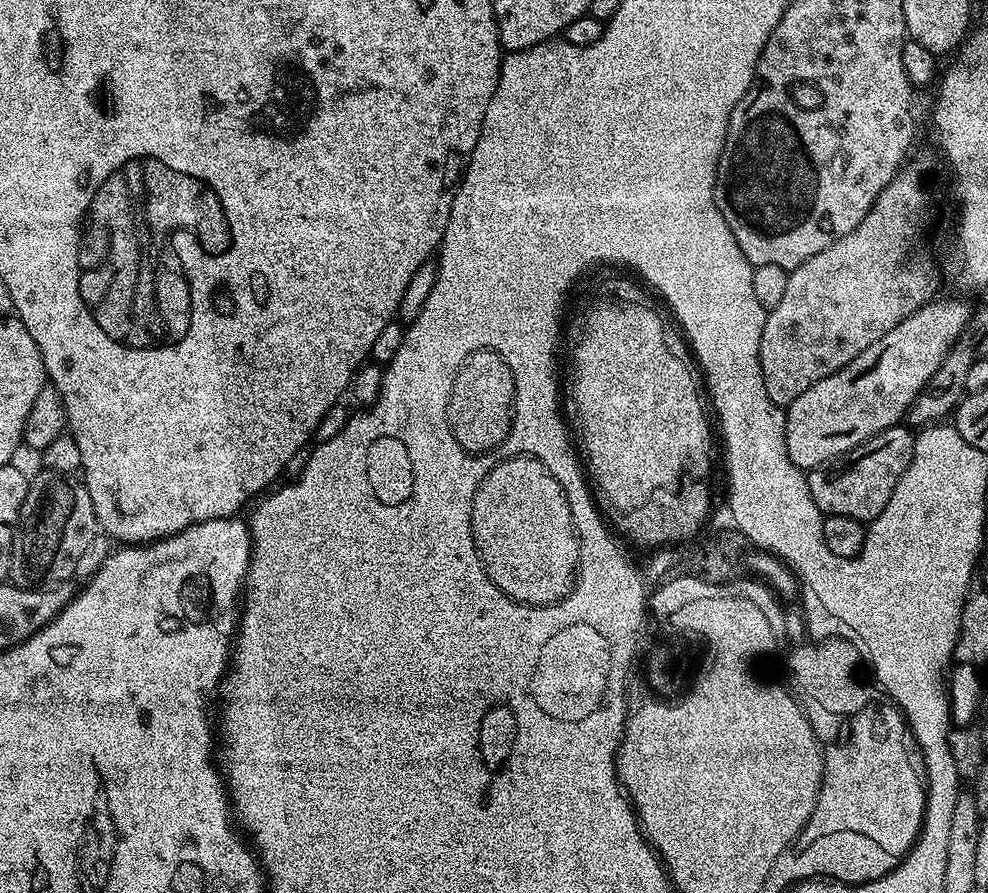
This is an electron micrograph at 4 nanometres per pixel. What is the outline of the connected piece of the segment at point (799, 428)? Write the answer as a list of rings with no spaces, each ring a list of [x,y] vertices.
[[[933,299],[923,304],[917,312],[910,314],[890,334],[882,334],[874,346],[866,346],[858,358],[851,360],[842,370],[822,378],[822,382],[814,382],[806,394],[798,394],[794,402],[786,408],[786,450],[790,454],[790,462],[794,466],[811,470],[821,467],[838,456],[844,455],[852,448],[857,448],[882,430],[895,428],[907,417],[914,398],[934,378],[934,370],[942,366],[946,354],[954,346],[956,339],[964,333],[970,319],[970,308],[960,300]]]

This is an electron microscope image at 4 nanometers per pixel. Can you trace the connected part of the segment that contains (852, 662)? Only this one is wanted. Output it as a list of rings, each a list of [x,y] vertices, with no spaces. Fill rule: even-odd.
[[[834,639],[826,641],[826,646],[804,642],[788,656],[786,672],[796,672],[796,676],[786,680],[792,690],[804,694],[806,704],[812,704],[816,712],[824,712],[824,716],[844,716],[844,712],[856,712],[856,708],[864,704],[864,688],[860,688],[860,680],[856,680],[859,664],[858,650],[847,642]]]

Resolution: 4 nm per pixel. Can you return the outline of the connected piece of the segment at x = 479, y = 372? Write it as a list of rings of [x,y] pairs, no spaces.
[[[475,352],[458,370],[450,394],[448,426],[467,452],[492,454],[503,445],[512,429],[512,413],[516,406],[516,387],[512,367],[498,352]]]

